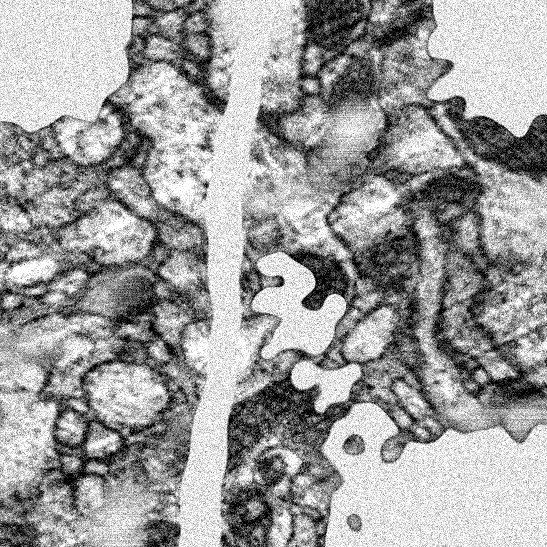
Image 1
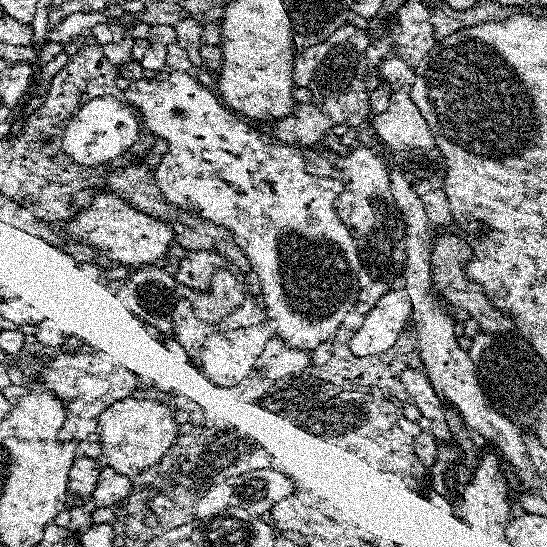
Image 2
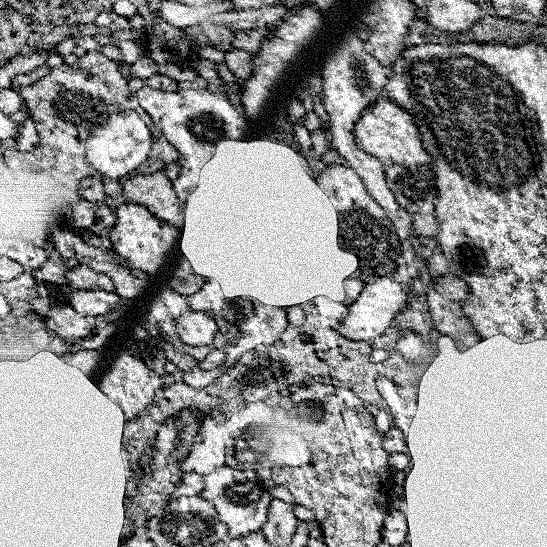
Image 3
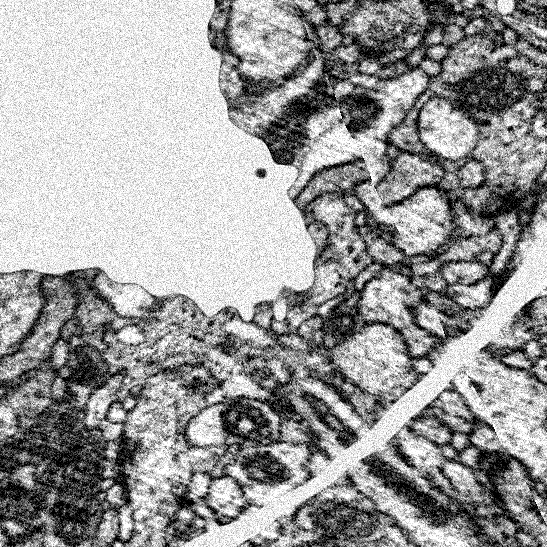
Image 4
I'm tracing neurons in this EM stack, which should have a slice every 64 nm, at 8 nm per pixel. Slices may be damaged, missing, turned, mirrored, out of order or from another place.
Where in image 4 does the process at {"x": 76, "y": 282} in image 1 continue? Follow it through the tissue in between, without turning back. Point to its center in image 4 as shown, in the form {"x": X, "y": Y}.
{"x": 478, "y": 296}

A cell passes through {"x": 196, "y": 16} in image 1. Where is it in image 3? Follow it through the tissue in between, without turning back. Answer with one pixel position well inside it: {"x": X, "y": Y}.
{"x": 248, "y": 42}

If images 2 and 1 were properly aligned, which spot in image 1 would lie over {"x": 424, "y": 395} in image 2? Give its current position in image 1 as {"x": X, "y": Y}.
{"x": 418, "y": 407}

